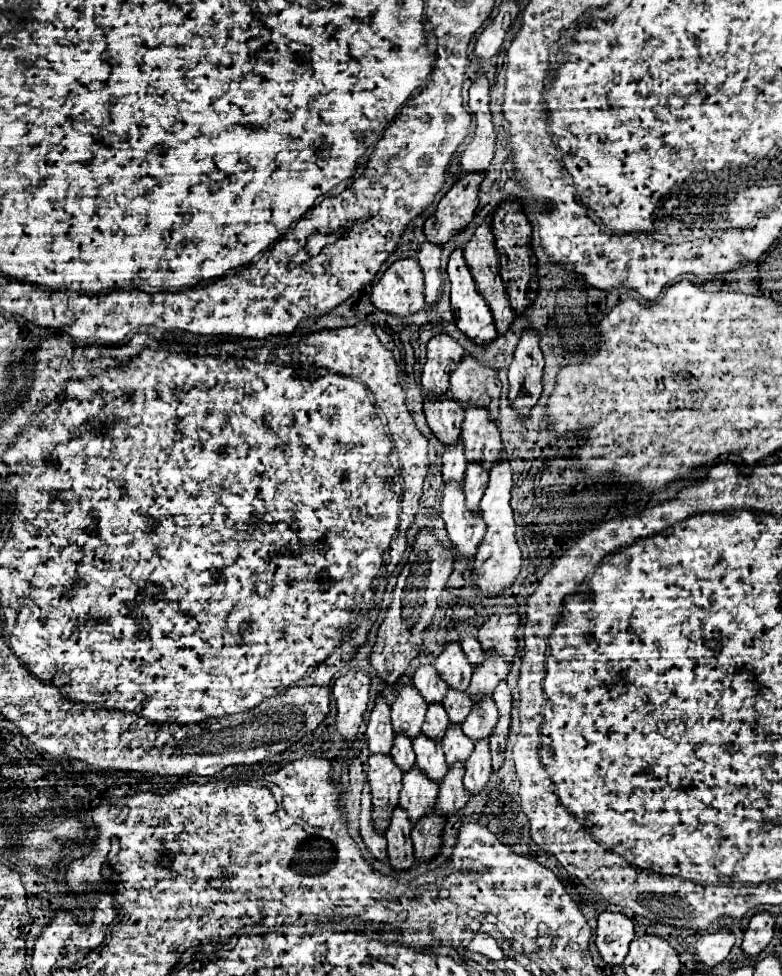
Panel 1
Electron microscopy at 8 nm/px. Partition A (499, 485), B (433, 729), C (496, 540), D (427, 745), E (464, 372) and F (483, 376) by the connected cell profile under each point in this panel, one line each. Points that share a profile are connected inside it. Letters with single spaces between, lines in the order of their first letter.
A C
B
D
E F

